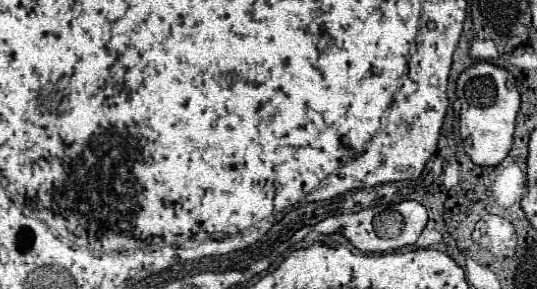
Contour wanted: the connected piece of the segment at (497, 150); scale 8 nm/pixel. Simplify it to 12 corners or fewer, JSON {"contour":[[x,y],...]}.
{"contour":[[489,62],[459,76],[459,132],[477,166],[511,150],[521,106]]}

